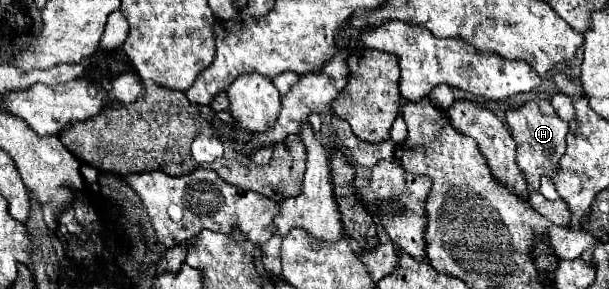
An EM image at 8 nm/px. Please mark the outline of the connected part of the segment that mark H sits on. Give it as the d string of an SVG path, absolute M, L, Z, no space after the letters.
M533 100L527 102L515 110L505 112L507 128L517 142L517 164L523 170L529 190L539 190L539 178L541 176L553 176L559 166L559 158L565 154L565 134L569 132L569 124L559 120L553 106L549 106L545 100Z

